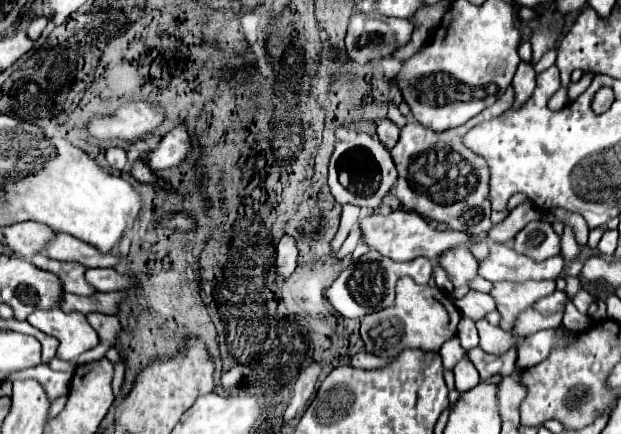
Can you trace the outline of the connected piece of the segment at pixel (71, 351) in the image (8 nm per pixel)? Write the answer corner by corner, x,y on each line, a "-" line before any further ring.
59,308
35,310
27,318
27,322
59,340
59,348
55,356
61,360
75,360
79,354
99,344
99,336
87,322
85,314
77,314
77,312
65,314

